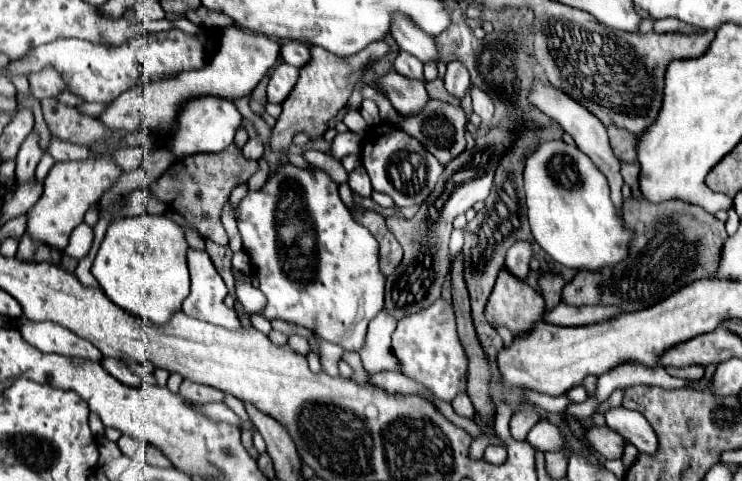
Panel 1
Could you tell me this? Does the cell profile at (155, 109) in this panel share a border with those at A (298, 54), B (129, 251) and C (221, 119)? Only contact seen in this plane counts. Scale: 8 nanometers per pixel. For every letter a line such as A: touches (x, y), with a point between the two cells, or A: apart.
A: touches (280, 49)
B: apart
C: touches (198, 98)

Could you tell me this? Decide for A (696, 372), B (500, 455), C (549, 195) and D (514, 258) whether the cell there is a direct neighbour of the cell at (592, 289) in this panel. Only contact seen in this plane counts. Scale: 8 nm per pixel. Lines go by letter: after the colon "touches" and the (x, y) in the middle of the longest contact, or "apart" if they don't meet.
A: apart
B: apart
C: touches (623, 257)
D: apart

